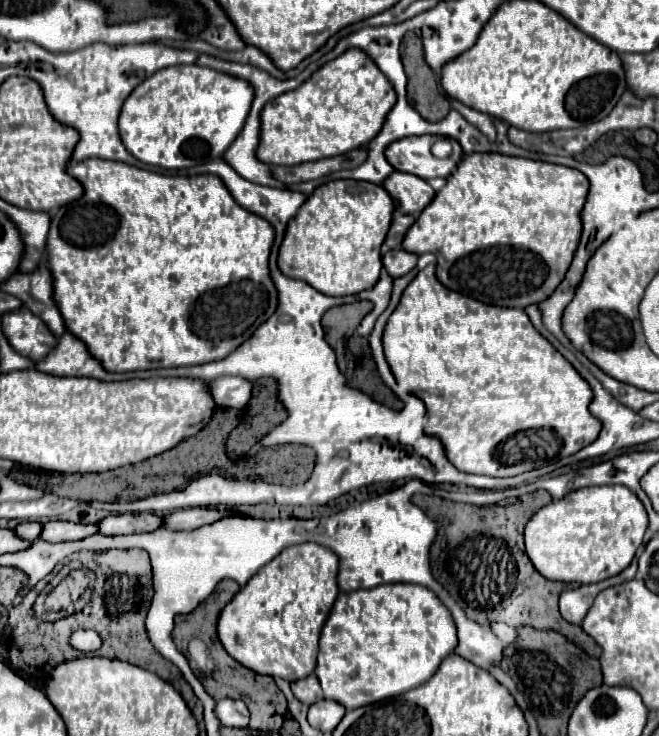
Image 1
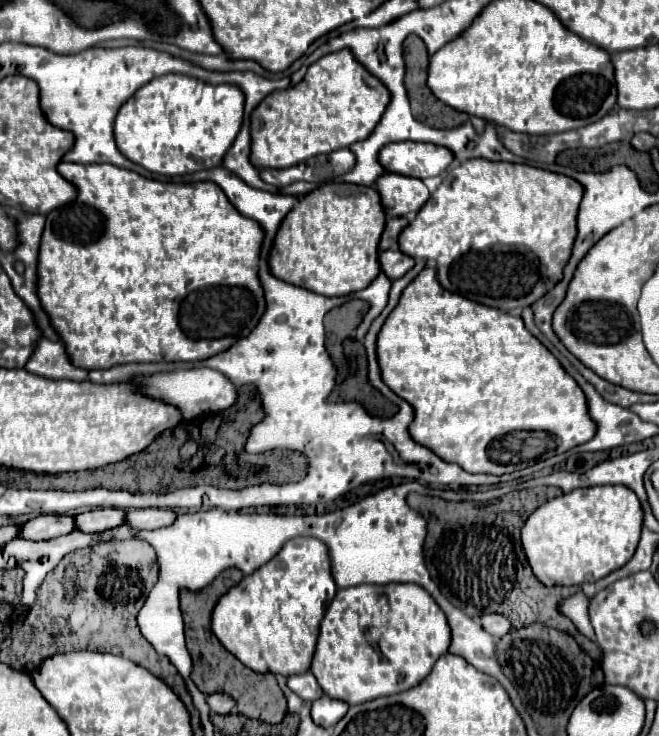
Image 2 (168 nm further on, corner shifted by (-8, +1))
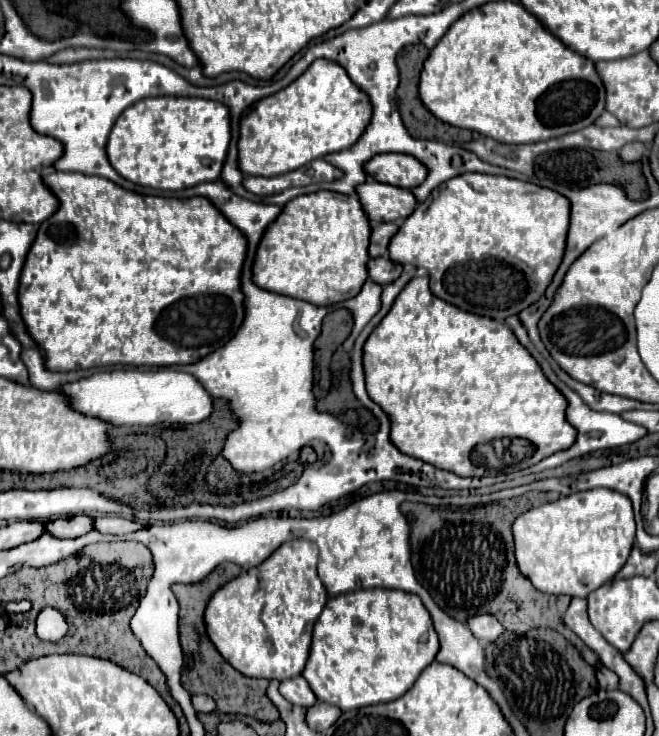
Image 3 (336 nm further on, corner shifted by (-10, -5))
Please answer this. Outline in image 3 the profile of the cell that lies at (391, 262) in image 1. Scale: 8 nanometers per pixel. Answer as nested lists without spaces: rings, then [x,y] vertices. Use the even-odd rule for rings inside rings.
[[[377,257],[377,259],[369,259],[367,261],[367,273],[369,279],[379,283],[379,285],[387,285],[393,283],[399,275],[401,275],[403,267],[399,263],[393,263],[387,257]]]

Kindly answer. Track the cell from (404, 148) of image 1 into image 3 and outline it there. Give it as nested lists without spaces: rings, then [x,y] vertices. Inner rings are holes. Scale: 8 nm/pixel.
[[[381,153],[365,163],[365,173],[379,183],[413,189],[421,185],[427,177],[427,169],[423,167],[425,165],[415,161],[415,157],[411,155]]]

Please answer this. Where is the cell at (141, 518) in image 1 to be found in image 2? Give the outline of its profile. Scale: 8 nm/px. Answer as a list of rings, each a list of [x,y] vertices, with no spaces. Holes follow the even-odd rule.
[[[97,509],[97,511],[77,515],[75,523],[77,523],[77,529],[83,533],[103,533],[107,529],[125,525],[125,511],[123,509]]]

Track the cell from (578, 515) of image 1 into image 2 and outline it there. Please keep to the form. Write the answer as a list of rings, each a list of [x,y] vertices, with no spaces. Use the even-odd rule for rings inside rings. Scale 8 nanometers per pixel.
[[[597,485],[555,497],[529,515],[521,541],[535,577],[547,585],[593,583],[621,569],[635,553],[643,529],[639,497],[623,485]]]

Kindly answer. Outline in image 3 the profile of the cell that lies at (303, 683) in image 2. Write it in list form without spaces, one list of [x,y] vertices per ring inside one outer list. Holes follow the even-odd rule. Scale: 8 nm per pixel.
[[[301,675],[281,681],[279,693],[281,693],[289,703],[301,705],[301,707],[311,707],[311,705],[317,701],[317,697],[313,695],[309,683],[307,683]]]

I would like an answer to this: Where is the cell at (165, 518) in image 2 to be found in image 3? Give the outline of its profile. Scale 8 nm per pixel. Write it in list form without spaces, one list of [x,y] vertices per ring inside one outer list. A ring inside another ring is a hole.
[[[95,517],[93,519],[93,529],[99,533],[111,533],[111,535],[125,535],[137,529],[143,529],[141,523],[129,521],[123,517]]]

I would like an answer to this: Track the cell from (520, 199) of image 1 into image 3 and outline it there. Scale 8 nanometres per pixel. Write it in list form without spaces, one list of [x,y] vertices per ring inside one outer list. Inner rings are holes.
[[[465,173],[441,183],[415,207],[389,243],[389,259],[401,265],[425,267],[431,293],[463,311],[503,321],[535,303],[557,271],[569,229],[571,203],[567,197],[527,181],[501,175]]]

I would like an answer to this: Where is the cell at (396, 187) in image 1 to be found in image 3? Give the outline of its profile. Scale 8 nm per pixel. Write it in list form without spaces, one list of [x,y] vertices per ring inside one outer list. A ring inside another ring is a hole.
[[[367,179],[355,187],[355,193],[363,203],[363,211],[371,223],[405,219],[417,207],[417,199],[409,189],[399,189],[373,179]]]

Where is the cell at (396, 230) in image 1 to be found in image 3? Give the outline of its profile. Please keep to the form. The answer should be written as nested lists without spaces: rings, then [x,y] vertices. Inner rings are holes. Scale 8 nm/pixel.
[[[395,223],[375,225],[369,239],[369,257],[387,257],[387,245],[399,227]]]

